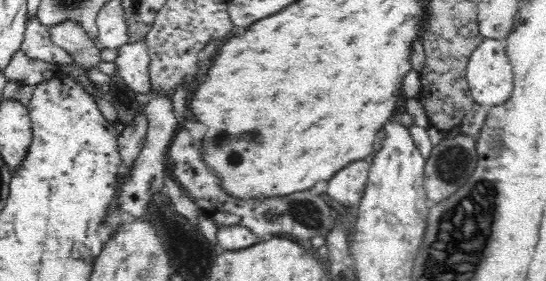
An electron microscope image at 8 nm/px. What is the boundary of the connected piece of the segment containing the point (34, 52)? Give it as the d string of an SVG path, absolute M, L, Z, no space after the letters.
M37 18L27 22L20 50L25 52L31 61L49 62L59 66L75 63L65 49L52 42L48 29L41 25Z

